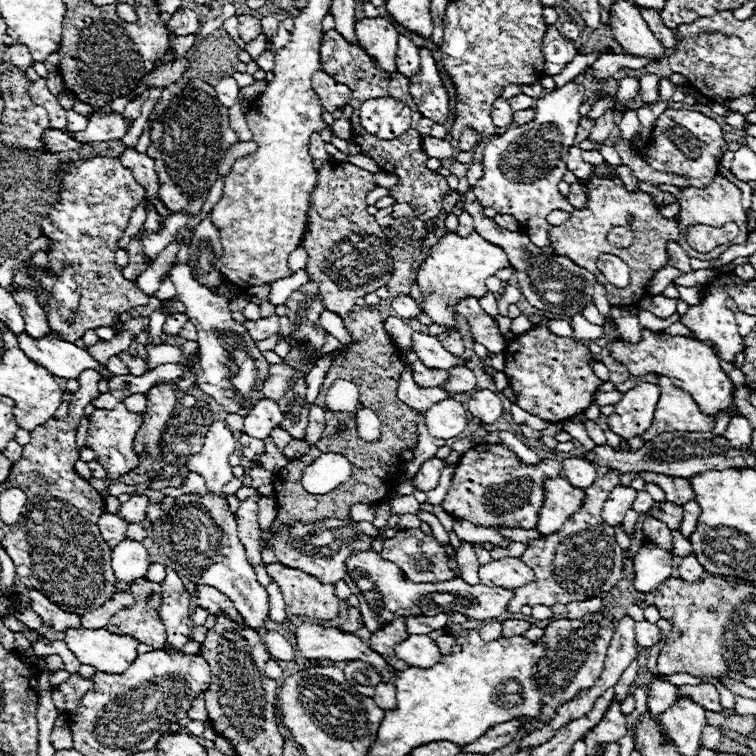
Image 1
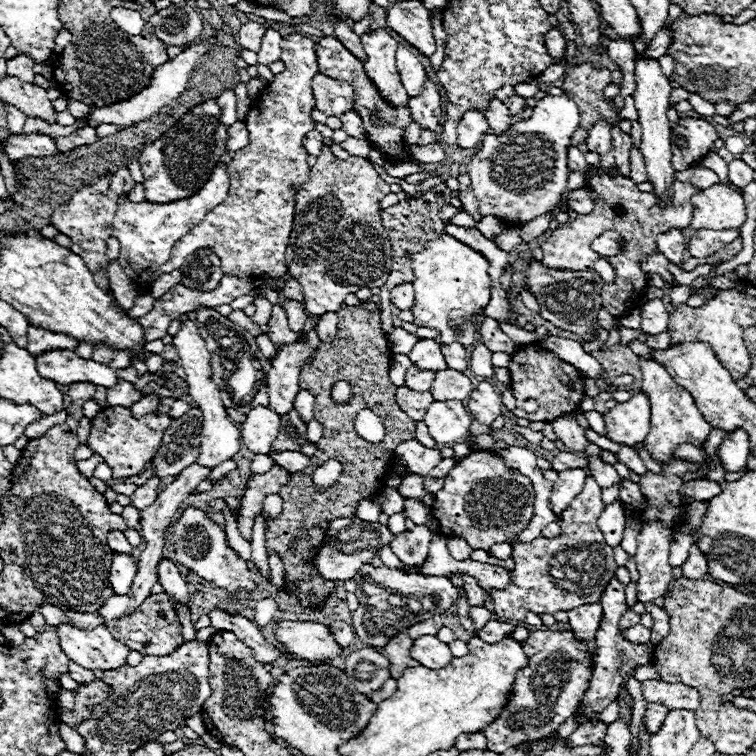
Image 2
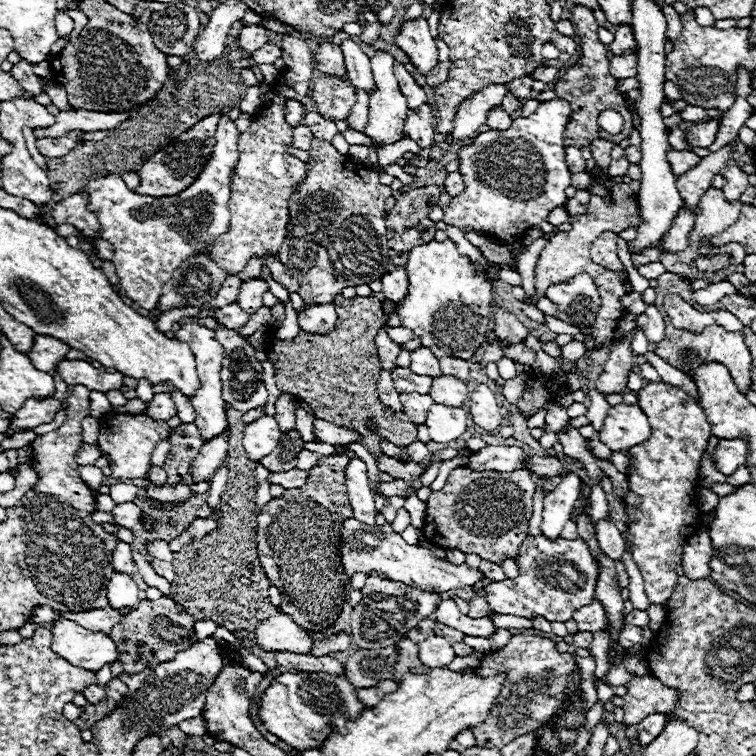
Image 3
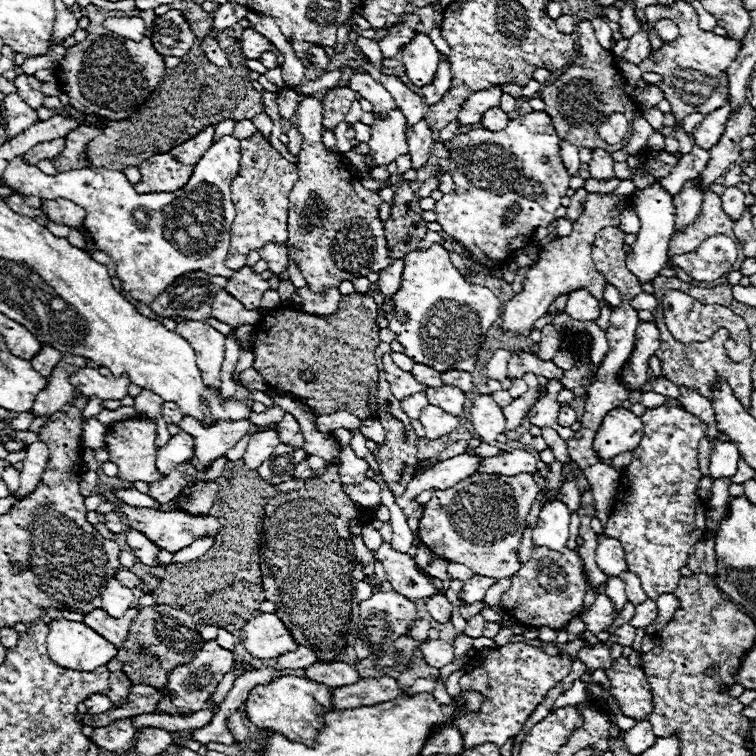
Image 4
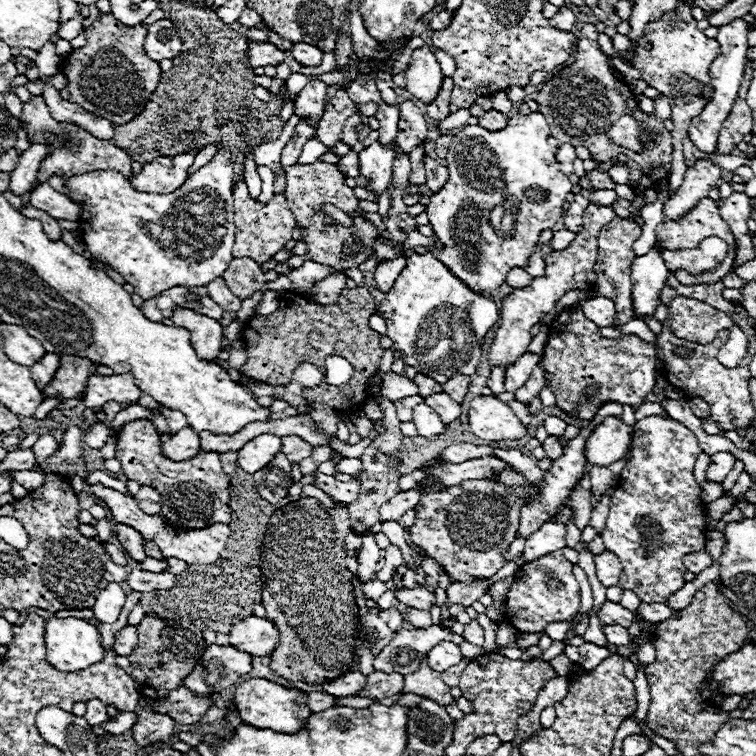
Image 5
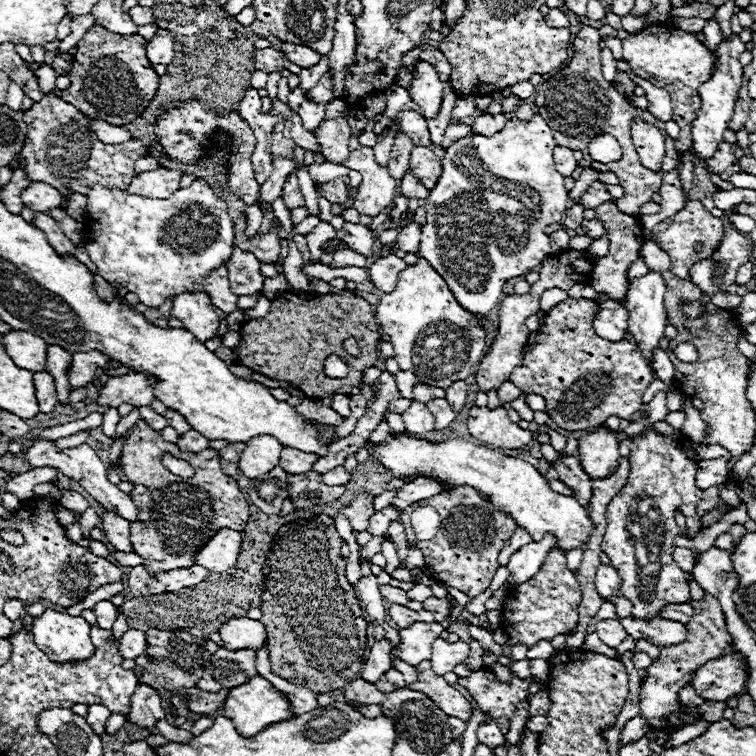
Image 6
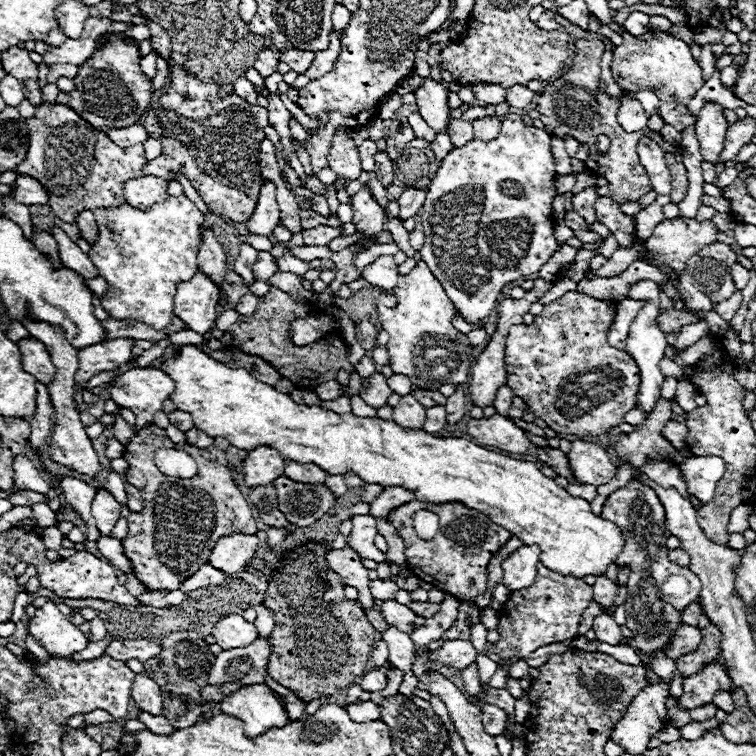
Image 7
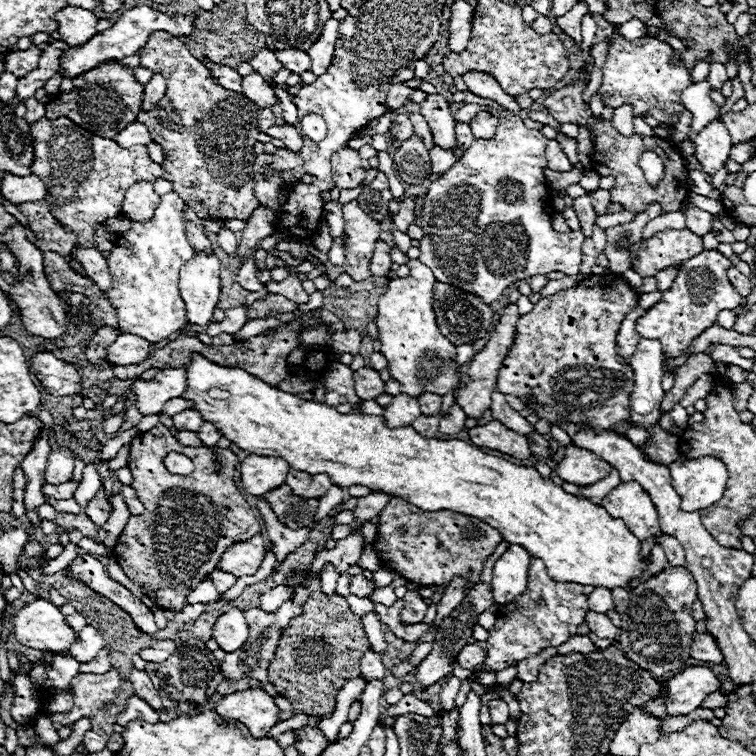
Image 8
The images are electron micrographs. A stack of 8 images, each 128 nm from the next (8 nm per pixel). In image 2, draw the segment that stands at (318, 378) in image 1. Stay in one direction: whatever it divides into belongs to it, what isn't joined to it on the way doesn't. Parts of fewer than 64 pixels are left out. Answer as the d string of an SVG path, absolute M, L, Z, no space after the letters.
M300 390L298 392L298 396L296 396L296 400L294 400L294 408L300 412L300 416L302 416L302 420L312 420L314 416L312 416L312 410L314 410L314 396L312 396L312 392L310 390Z

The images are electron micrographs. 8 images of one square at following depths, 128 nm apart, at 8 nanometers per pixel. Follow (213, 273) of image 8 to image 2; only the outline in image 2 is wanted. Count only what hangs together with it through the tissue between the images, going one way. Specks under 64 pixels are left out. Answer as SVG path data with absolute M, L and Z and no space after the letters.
M186 320L182 322L178 334L172 338L172 344L176 346L178 354L180 354L180 364L184 368L184 380L188 384L188 394L194 400L194 404L202 410L202 432L200 432L200 454L196 458L196 462L200 466L206 466L210 470L214 470L218 464L222 464L224 460L232 458L242 442L240 442L240 430L236 426L232 426L232 420L226 414L226 408L220 400L220 390L218 386L208 378L210 376L210 352L206 348L206 342L202 340L196 322Z

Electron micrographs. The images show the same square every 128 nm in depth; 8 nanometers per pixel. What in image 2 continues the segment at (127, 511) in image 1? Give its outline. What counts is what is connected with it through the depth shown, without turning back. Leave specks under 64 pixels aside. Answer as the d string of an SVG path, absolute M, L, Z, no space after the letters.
M152 476L144 486L140 486L132 496L130 496L130 504L136 508L136 510L144 510L144 508L148 508L154 500L156 500L156 496L158 496L158 484L160 484L160 478L156 478L156 476Z

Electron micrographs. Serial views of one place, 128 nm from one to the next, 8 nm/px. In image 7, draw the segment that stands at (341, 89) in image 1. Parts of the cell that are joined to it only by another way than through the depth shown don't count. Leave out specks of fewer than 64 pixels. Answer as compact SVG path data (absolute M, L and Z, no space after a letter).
M340 128L332 138L332 146L328 150L328 166L334 174L344 176L346 180L356 180L362 172L358 148L352 142L354 130Z

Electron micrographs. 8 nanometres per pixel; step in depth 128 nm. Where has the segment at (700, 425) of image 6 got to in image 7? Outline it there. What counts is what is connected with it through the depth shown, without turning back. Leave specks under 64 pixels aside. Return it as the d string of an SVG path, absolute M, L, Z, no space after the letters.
M680 382L678 388L676 388L676 400L678 404L684 408L684 412L688 414L696 408L696 402L694 402L694 384L692 382Z

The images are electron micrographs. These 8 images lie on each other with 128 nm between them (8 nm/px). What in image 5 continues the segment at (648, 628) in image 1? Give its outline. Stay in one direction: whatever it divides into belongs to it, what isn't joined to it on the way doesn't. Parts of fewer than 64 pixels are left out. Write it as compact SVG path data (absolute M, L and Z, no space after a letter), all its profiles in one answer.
M614 624L614 626L604 626L602 632L606 634L606 640L614 646L628 646L630 644L630 632L628 628L620 626L620 624Z

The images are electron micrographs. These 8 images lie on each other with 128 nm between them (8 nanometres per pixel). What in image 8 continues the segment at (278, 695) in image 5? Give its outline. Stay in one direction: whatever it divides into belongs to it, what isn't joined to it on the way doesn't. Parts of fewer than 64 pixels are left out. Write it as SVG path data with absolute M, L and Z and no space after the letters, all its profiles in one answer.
M250 688L222 696L222 700L216 704L216 712L222 718L242 722L254 738L264 738L278 722L278 706L274 698L262 688Z

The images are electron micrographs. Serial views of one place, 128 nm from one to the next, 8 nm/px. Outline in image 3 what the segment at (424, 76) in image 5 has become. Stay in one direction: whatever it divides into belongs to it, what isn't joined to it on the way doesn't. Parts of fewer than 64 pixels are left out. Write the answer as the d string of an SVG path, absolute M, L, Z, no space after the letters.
M424 16L404 22L396 34L396 44L410 56L412 64L422 74L428 74L436 66L438 48Z

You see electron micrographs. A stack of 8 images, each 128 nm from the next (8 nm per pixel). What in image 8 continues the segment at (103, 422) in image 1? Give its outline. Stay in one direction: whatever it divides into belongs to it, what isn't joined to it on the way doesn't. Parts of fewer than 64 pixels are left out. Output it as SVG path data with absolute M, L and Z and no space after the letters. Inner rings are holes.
M162 424L138 434L130 442L128 468L132 470L132 488L138 492L146 510L140 516L130 516L114 546L114 556L126 576L130 576L156 606L180 610L202 576L216 568L226 546L260 532L254 508L234 484L236 462L238 458L230 448L192 448L178 444L170 428ZM168 452L190 456L194 474L170 474L162 464L162 458ZM214 462L220 464L218 472Z

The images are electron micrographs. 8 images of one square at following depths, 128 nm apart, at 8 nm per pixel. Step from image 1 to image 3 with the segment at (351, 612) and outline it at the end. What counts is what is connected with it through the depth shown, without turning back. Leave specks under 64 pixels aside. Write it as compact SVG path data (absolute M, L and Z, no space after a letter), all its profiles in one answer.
M340 632L340 634L332 634L330 638L324 638L324 640L316 640L310 654L330 654L330 652L344 652L350 648L350 636L346 632Z

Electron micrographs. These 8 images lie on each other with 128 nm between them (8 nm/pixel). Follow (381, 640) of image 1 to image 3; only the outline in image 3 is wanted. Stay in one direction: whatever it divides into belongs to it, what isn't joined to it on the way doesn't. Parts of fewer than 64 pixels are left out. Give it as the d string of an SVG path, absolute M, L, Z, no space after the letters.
M402 638L402 642L396 644L396 650L398 650L398 660L394 664L394 682L400 682L402 680L402 674L404 672L426 672L428 666L424 666L420 660L418 660L418 646L416 642L408 640L408 638Z

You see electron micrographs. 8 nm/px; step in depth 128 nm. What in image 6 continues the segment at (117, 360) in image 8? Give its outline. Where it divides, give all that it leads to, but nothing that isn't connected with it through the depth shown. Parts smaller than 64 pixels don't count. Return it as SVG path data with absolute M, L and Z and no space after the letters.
M76 352L68 368L68 382L72 388L84 388L92 382L96 372L110 360L102 352Z

